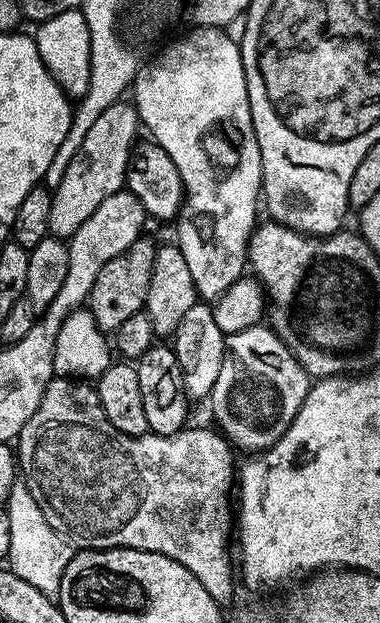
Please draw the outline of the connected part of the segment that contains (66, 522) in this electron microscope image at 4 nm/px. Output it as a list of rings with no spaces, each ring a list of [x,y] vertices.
[[[54,378],[46,386],[46,394],[42,394],[42,402],[38,402],[38,410],[34,410],[34,418],[26,422],[26,426],[18,437],[18,472],[22,477],[22,483],[34,494],[34,502],[46,514],[46,522],[54,526],[58,534],[62,534],[69,545],[77,549],[86,548],[133,548],[134,550],[146,550],[154,554],[162,554],[166,558],[174,558],[174,562],[182,562],[202,586],[218,602],[225,602],[232,596],[232,572],[234,576],[234,556],[228,553],[228,535],[234,532],[234,504],[228,501],[228,495],[233,495],[234,481],[238,476],[238,468],[232,465],[233,445],[219,431],[211,432],[208,428],[185,427],[184,431],[177,432],[174,436],[127,436],[114,426],[106,418],[106,410],[102,410],[102,402],[98,398],[95,387],[91,383],[81,382],[79,379]]]

